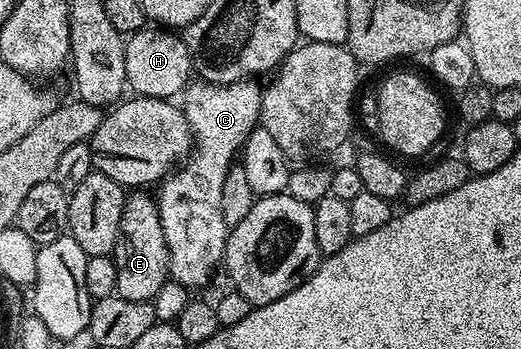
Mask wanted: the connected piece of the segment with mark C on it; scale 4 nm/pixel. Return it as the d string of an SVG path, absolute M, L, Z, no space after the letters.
M202 79L196 80L196 85L194 83L188 84L181 93L181 108L185 119L189 123L191 128L191 135L193 138L193 148L191 150L191 156L189 160L180 168L178 171L172 172L170 176L162 182L161 188L163 190L157 193L157 204L159 206L159 218L161 219L161 227L165 231L165 243L169 247L169 259L171 260L171 268L169 270L170 280L181 283L189 291L196 291L202 285L207 285L211 281L211 276L215 273L215 265L217 266L223 260L223 252L227 246L227 235L229 232L229 220L223 214L223 184L227 181L227 172L231 169L231 160L238 158L240 156L241 150L245 142L247 142L247 136L249 136L252 131L259 125L259 101L261 98L260 86L255 86L256 82L254 80L248 79L245 81L238 81L232 85L213 85L210 81L205 81Z

